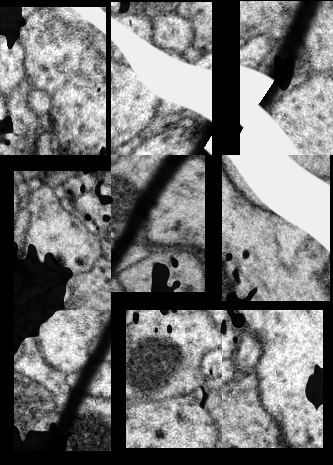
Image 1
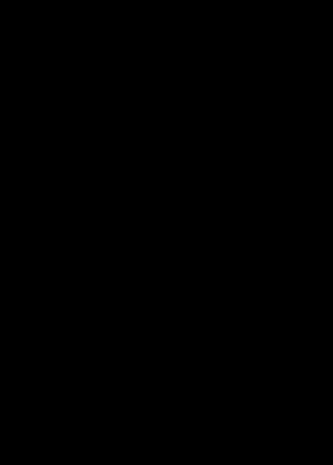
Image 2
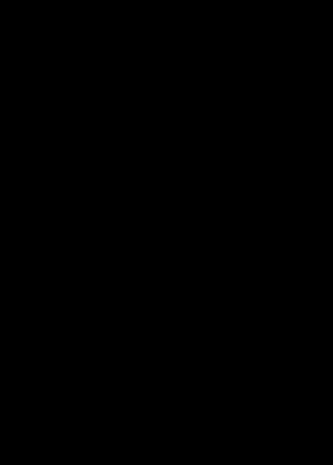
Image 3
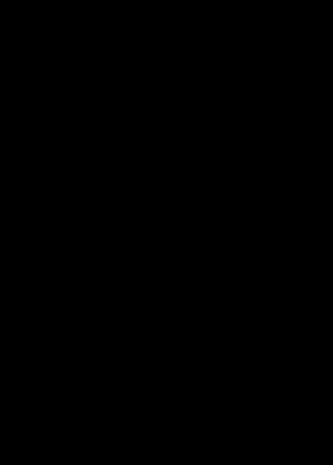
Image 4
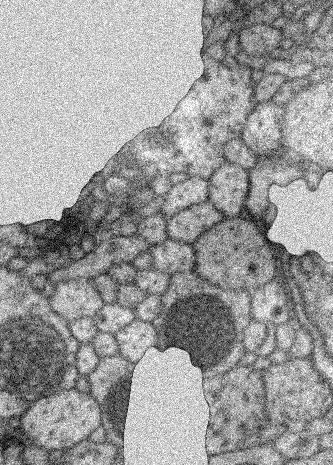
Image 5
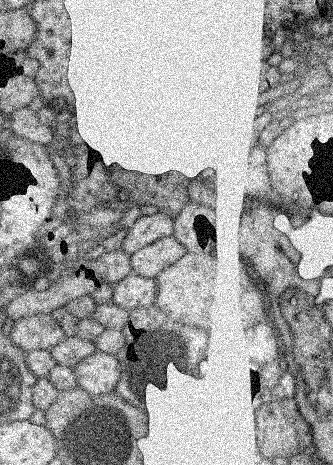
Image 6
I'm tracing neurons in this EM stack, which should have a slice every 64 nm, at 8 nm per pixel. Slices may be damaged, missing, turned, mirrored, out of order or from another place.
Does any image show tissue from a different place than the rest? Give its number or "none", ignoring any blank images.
none

